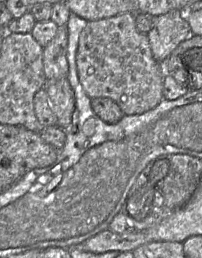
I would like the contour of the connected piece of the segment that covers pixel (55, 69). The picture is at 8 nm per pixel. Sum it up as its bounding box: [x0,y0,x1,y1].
[43,25,68,81]

